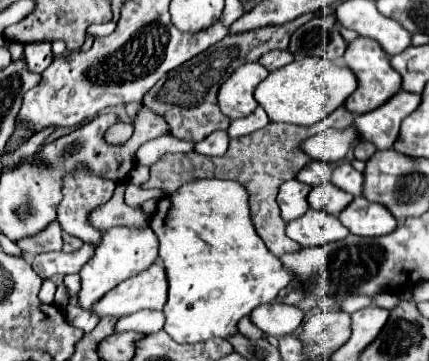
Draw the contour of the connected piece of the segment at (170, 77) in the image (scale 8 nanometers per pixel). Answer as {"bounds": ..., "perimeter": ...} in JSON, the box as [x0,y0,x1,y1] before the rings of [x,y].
{"bounds":[143,28,289,142],"perimeter":[[[263,28],[239,32],[239,34],[227,34],[223,40],[215,42],[205,52],[201,52],[199,56],[191,58],[187,64],[179,66],[177,70],[161,78],[155,84],[155,88],[147,92],[147,96],[143,98],[143,104],[147,104],[159,116],[165,116],[165,120],[171,126],[171,134],[181,140],[199,142],[215,130],[227,130],[231,120],[219,110],[219,104],[217,104],[217,92],[223,84],[223,78],[227,80],[237,66],[247,62],[249,52],[257,46],[265,46],[265,42],[267,42],[267,50],[273,50],[273,48],[287,50],[289,38],[263,38]]]}

